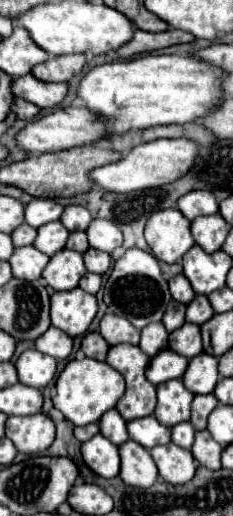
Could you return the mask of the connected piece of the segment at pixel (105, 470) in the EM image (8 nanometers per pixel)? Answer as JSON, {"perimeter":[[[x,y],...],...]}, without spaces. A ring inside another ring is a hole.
{"perimeter":[[[97,434],[91,440],[83,442],[81,456],[97,476],[115,478],[119,474],[119,450],[103,434]]]}

